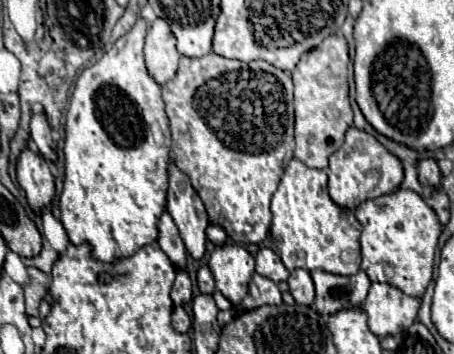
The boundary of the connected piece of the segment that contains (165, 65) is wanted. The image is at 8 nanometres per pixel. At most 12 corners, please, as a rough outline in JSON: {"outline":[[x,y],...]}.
{"outline":[[164,19],[146,35],[146,67],[156,83],[178,71],[176,37]]}

